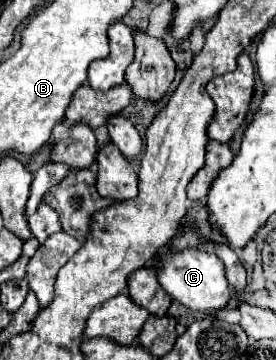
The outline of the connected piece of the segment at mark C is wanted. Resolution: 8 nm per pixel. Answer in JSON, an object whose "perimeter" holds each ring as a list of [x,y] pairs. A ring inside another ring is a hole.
{"perimeter":[[[195,248],[185,250],[163,250],[159,262],[159,284],[163,290],[173,296],[177,302],[187,306],[189,310],[199,310],[205,314],[213,314],[223,310],[229,304],[231,290],[225,276],[225,264],[211,252],[201,252]]]}

